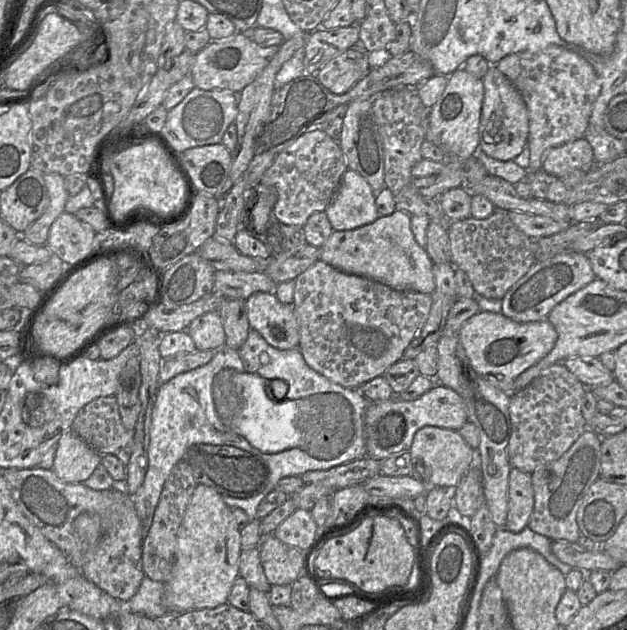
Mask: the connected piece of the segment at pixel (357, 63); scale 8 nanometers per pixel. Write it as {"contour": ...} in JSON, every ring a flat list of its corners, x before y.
{"contour":[[357,44,328,61,316,73,316,77,330,92,341,95,348,92,369,71,369,52]]}

